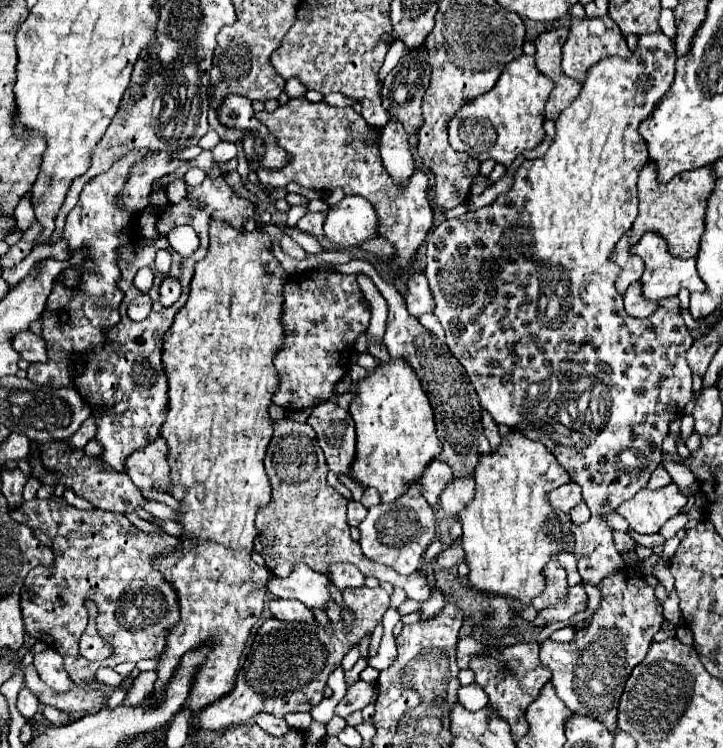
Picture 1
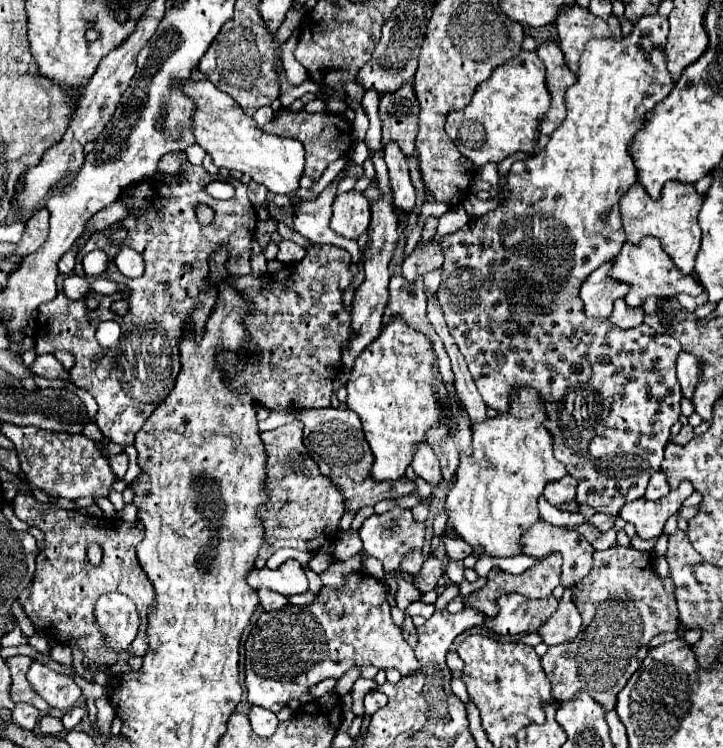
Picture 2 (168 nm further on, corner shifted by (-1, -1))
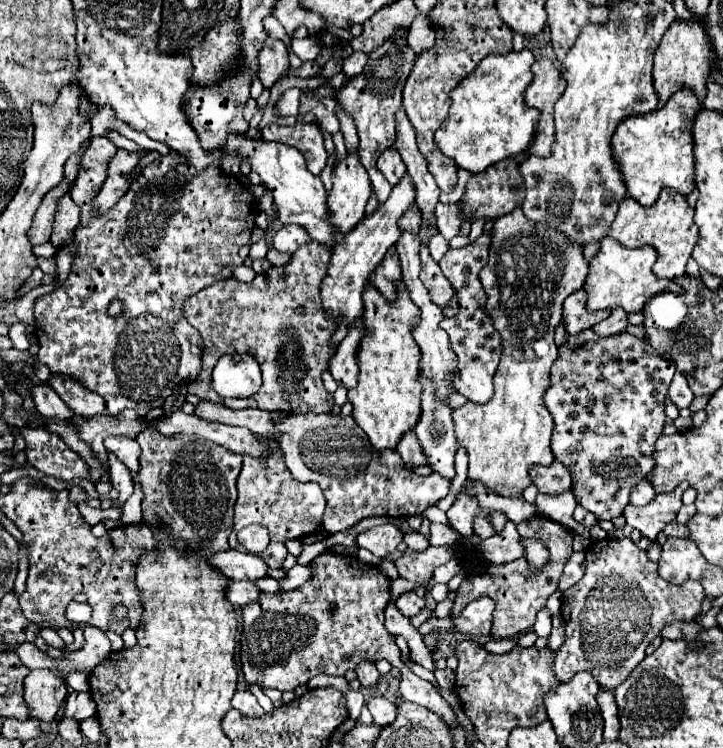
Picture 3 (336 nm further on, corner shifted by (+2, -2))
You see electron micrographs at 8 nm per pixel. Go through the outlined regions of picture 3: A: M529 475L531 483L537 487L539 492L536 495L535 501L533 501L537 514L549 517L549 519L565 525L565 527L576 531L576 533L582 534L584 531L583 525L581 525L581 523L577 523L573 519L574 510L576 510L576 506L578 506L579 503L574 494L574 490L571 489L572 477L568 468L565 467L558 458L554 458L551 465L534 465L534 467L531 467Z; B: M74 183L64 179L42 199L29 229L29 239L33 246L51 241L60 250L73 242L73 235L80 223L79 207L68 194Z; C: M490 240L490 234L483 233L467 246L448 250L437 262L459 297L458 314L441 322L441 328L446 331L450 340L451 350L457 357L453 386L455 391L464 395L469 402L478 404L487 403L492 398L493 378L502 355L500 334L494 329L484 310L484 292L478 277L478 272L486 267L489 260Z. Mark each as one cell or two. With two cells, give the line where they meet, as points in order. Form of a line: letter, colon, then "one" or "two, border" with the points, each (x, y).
A: two, border (570, 488), (557, 494), (539, 493)
B: two, border (67, 193), (58, 202), (50, 233), (51, 240)
C: one

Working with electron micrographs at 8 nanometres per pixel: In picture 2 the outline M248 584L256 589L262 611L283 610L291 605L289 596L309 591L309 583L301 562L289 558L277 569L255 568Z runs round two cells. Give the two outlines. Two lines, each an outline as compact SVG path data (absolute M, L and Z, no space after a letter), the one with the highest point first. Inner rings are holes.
M289 558L277 569L255 568L249 574L248 584L254 589L268 589L289 597L309 591L309 583L301 562Z
M256 589L256 591L262 611L283 610L286 606L291 605L288 597L283 596L283 594L268 589Z

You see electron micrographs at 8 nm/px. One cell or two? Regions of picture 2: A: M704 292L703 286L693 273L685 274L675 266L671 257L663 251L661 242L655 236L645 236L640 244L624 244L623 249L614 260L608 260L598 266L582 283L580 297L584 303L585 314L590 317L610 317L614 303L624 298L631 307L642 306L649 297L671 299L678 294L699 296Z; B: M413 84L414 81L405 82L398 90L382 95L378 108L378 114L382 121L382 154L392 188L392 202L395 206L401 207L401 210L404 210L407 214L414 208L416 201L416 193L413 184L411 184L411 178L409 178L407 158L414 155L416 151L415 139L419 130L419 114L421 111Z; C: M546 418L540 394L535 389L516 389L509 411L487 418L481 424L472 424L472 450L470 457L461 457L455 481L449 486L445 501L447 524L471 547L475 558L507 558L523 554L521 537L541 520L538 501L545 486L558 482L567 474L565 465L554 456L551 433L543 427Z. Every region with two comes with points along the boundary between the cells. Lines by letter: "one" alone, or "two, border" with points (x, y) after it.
A: two, border (614, 260), (608, 273), (628, 285), (629, 288), (624, 296), (625, 298)
B: two, border (383, 144), (390, 140), (395, 141), (399, 149), (407, 157)
C: one

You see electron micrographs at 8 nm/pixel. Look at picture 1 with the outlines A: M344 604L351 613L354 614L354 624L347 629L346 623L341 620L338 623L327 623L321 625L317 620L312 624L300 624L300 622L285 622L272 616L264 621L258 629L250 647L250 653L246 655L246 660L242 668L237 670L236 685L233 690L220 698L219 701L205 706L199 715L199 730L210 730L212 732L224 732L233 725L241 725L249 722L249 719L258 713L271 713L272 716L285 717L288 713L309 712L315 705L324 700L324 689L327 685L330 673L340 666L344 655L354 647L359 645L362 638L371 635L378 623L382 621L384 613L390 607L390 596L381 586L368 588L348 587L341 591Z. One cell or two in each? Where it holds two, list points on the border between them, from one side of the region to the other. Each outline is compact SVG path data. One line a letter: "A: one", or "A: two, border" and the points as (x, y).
A: one

